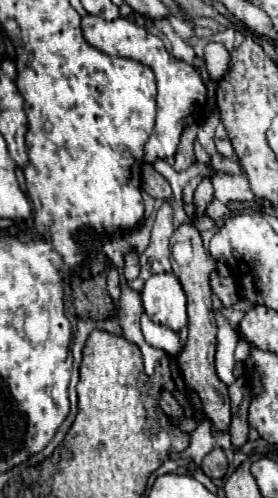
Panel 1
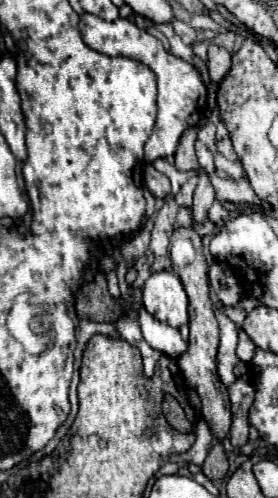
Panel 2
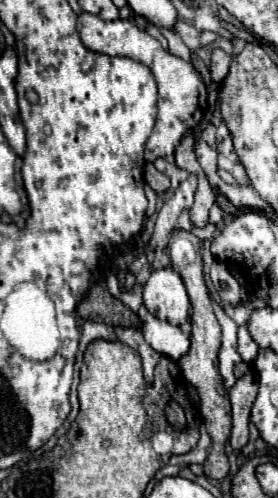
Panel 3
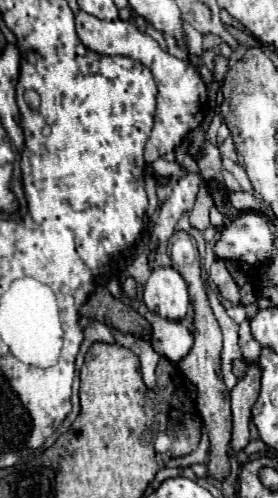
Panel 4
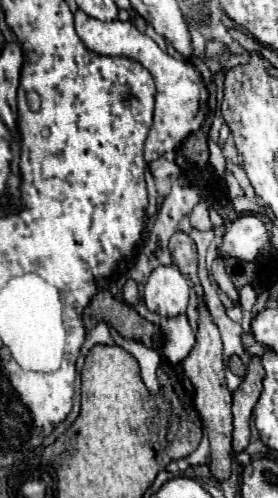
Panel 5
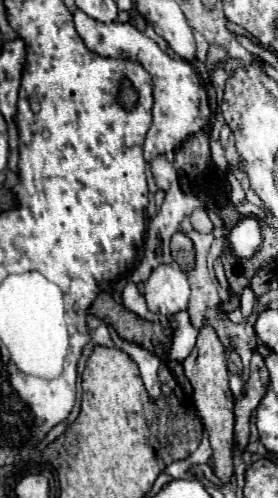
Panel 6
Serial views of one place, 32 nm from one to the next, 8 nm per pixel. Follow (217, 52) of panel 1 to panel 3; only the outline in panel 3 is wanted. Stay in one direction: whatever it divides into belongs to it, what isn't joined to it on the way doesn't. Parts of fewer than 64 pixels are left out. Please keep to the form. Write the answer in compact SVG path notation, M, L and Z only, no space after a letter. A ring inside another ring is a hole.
M214 48L212 50L212 60L210 60L210 74L212 74L212 80L214 82L222 82L224 76L228 74L228 68L230 68L230 54L226 54L224 50L220 48Z

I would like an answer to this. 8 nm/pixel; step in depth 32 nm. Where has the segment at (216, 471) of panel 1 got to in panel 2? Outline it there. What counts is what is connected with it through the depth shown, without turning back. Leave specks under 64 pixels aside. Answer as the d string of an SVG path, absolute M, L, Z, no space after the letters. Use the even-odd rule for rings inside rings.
M220 444L214 446L216 452L210 452L202 464L202 472L210 478L210 480L218 480L224 478L228 472L228 458L224 454L224 448Z

